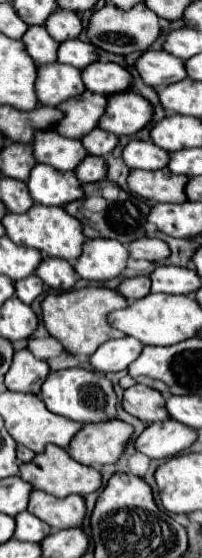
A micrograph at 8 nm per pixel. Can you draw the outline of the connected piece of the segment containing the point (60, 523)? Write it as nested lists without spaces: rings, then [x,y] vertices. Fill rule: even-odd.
[[[31,491],[27,509],[41,521],[45,521],[53,531],[79,527],[85,517],[85,501],[81,495],[69,495],[59,499],[45,491]]]

